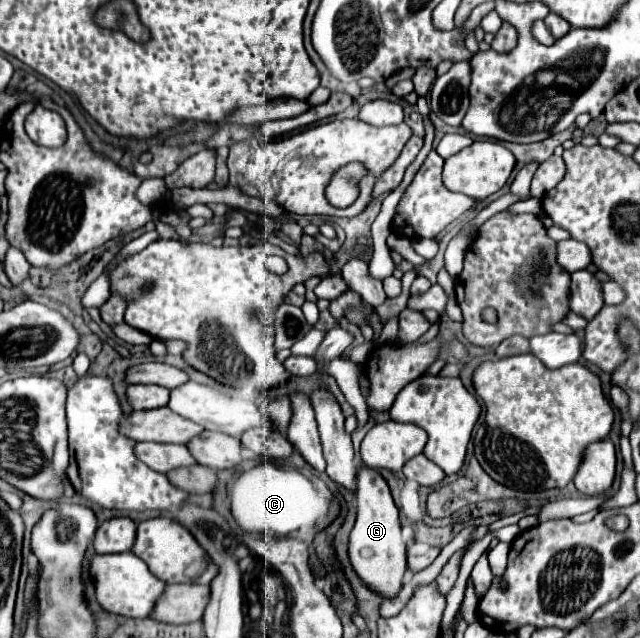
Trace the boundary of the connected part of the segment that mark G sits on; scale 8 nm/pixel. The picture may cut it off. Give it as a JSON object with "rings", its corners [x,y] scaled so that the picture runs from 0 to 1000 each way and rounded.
{"rings":[[[573,729],[558,735],[555,748],[555,779],[558,779],[558,817],[545,845],[545,876],[564,904],[583,926],[611,939],[623,929],[630,901],[636,895],[633,851],[627,845],[627,820],[623,801],[614,788],[611,770],[598,745]]]}

